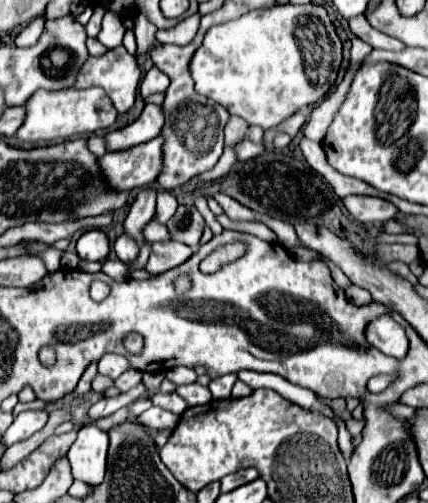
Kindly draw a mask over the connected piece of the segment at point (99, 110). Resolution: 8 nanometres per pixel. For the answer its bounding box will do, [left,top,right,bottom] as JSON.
[16,89,116,145]

